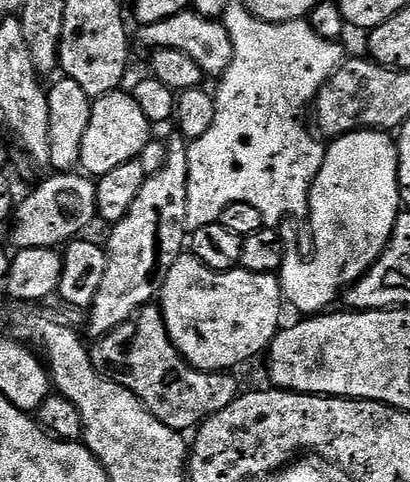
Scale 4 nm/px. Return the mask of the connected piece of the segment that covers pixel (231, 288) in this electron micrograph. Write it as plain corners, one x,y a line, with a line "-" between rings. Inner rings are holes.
182,254
175,266
171,266
171,274
167,274
159,297
159,307
165,319
167,334
171,334
171,342
181,357
200,372
228,373
237,370
233,368
240,364
255,359
260,352
262,355
282,327
281,304
283,308
281,281
276,275
251,274
240,266
229,272
216,272
203,266
203,262
191,254

